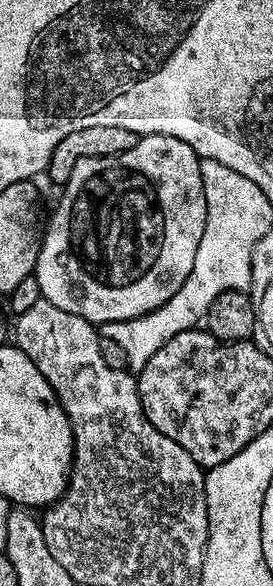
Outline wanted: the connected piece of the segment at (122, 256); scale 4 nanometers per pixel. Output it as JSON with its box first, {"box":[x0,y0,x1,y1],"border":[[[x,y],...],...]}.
{"box":[34,134,206,324],"border":[[[161,134],[143,135],[130,148],[130,152],[122,152],[113,158],[83,158],[74,164],[74,172],[70,180],[63,183],[64,199],[56,206],[56,211],[46,222],[43,231],[43,242],[40,245],[40,254],[37,256],[37,264],[34,277],[40,285],[40,297],[43,301],[54,304],[54,308],[62,308],[62,312],[70,312],[74,316],[82,316],[93,324],[101,322],[125,322],[131,318],[143,319],[145,316],[157,310],[190,276],[190,268],[194,268],[194,255],[198,252],[198,243],[202,240],[202,232],[206,228],[206,196],[202,192],[202,172],[200,171],[200,155],[190,148],[182,140],[174,136],[162,136]]]}

